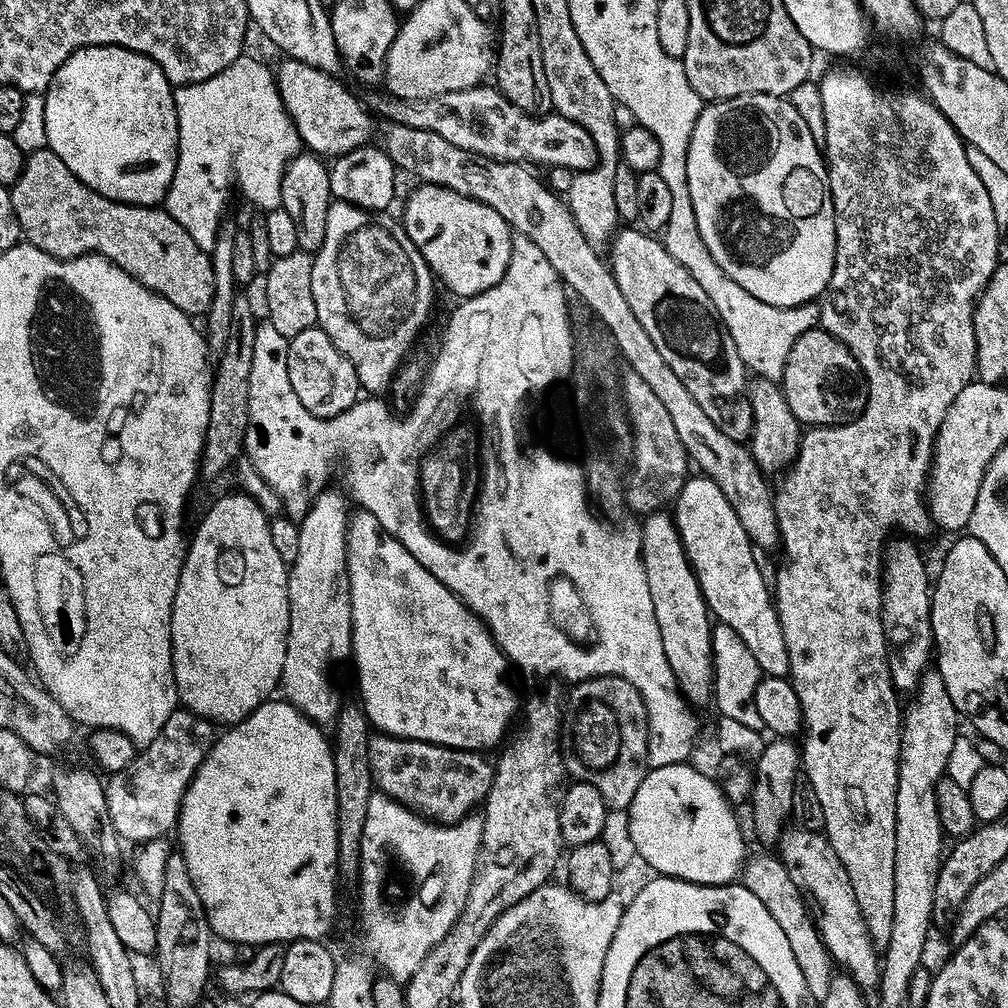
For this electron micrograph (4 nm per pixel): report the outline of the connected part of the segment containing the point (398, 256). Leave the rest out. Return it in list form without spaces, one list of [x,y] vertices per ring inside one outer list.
[[[333,199],[330,210],[326,216],[326,238],[322,240],[322,246],[314,254],[312,261],[312,273],[310,274],[310,287],[314,289],[314,306],[316,307],[316,322],[318,327],[330,338],[330,342],[341,352],[354,366],[354,370],[358,374],[358,382],[361,389],[368,394],[384,394],[388,388],[393,387],[397,372],[400,371],[405,363],[404,355],[412,348],[412,343],[420,336],[420,331],[428,324],[428,319],[432,316],[432,303],[436,300],[437,281],[432,275],[432,269],[428,267],[428,263],[422,258],[422,254],[414,246],[414,242],[410,242],[410,238],[403,230],[396,232],[388,232],[388,228],[397,227],[396,220],[387,211],[367,212],[364,208],[353,208],[351,204],[344,200]]]

